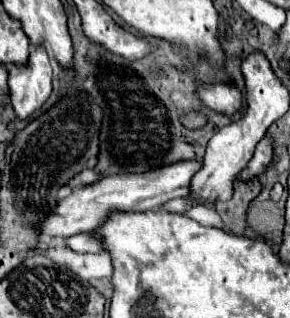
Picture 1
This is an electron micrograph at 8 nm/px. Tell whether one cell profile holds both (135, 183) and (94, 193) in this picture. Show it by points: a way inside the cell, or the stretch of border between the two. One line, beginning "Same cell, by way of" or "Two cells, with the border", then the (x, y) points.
Same cell, by way of (114, 186)

